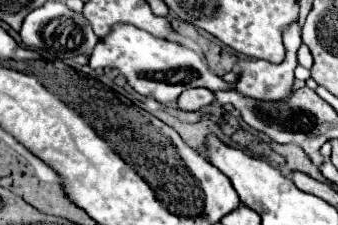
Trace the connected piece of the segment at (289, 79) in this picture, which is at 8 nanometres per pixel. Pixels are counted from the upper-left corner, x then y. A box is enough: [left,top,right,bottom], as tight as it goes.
[235,21,301,101]

